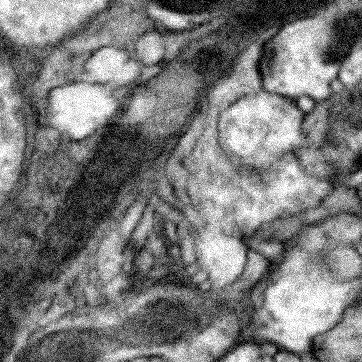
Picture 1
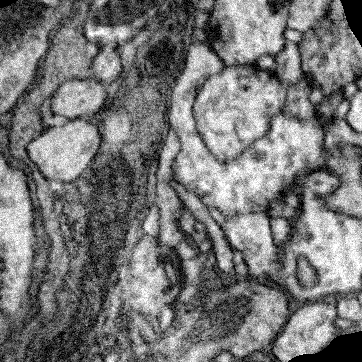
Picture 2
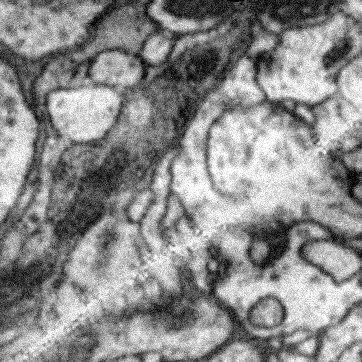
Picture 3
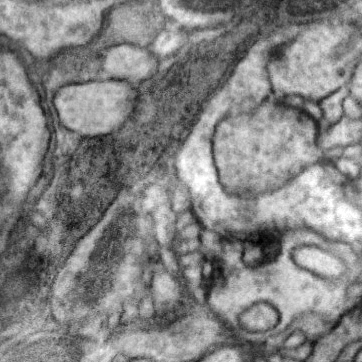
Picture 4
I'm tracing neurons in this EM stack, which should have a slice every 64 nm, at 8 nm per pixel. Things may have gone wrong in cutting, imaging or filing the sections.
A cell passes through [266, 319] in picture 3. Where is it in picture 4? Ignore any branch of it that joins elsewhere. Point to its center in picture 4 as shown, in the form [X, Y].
[260, 317]

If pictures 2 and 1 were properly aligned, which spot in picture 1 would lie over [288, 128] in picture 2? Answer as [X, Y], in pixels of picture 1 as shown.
[300, 173]

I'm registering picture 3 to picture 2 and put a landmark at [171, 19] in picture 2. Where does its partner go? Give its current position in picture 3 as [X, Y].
[227, 32]

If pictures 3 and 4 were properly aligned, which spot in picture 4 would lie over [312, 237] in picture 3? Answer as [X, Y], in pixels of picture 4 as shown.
[306, 242]

